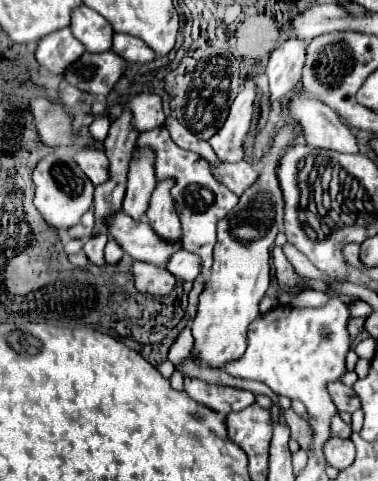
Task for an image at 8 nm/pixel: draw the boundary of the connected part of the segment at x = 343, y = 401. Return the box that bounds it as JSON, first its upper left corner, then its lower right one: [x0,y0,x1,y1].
[329,382,361,412]

